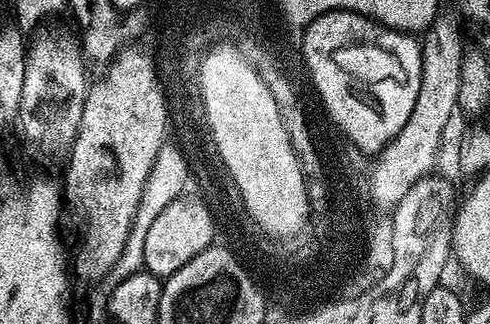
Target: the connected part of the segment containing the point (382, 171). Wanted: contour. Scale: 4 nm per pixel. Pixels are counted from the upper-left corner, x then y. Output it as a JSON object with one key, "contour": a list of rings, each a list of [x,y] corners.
{"contour":[[[436,16],[431,28],[426,30],[425,37],[421,43],[423,50],[423,79],[421,81],[421,91],[417,95],[417,103],[413,107],[413,111],[409,115],[409,119],[405,123],[405,127],[401,127],[401,131],[397,131],[397,135],[392,139],[386,147],[386,153],[380,157],[374,158],[375,168],[373,172],[376,180],[376,192],[378,194],[378,202],[383,207],[399,206],[401,201],[409,195],[409,191],[423,177],[428,176],[432,172],[431,169],[435,165],[435,156],[439,153],[439,148],[443,145],[443,136],[447,133],[447,124],[451,121],[451,116],[457,113],[459,103],[459,76],[461,75],[461,67],[465,50],[463,50],[463,37],[459,34],[459,29],[455,26],[455,21],[451,17]]]}

